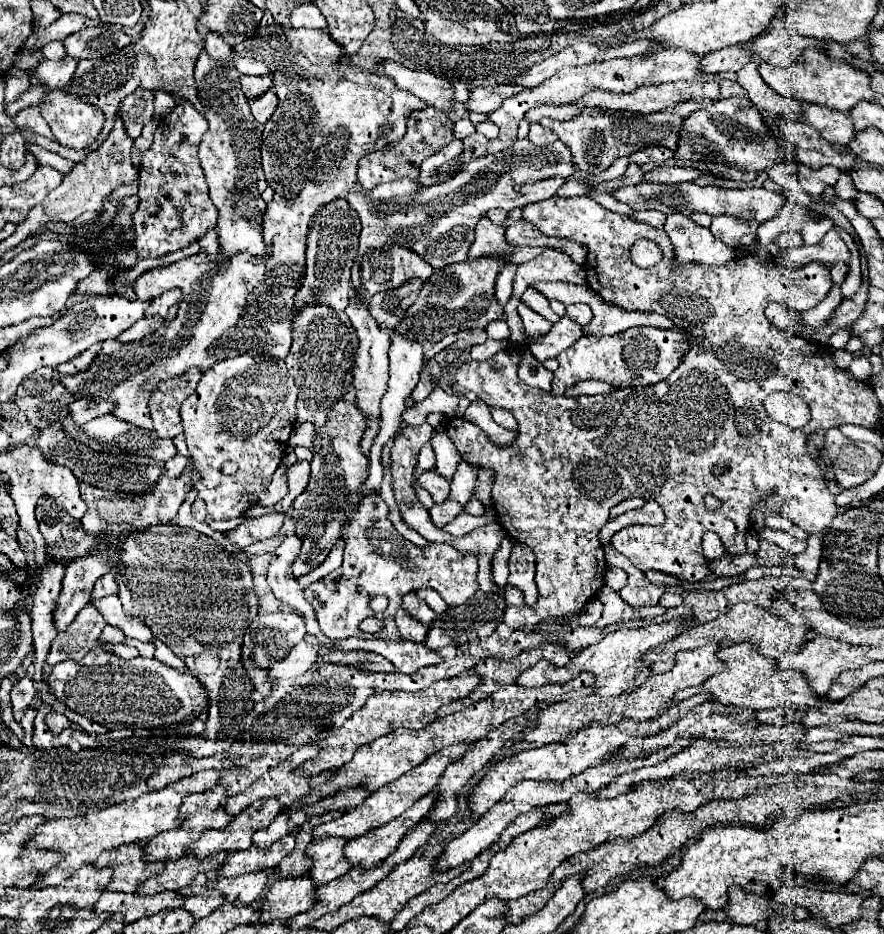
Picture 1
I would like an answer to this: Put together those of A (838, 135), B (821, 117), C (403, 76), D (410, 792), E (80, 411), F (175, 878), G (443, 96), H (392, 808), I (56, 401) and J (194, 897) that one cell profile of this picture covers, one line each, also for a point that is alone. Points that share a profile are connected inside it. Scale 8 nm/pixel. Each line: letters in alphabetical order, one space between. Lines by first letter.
A B
C G
D H
E
F
I
J

